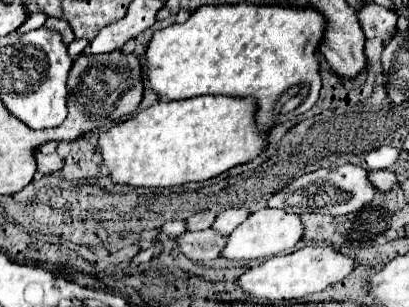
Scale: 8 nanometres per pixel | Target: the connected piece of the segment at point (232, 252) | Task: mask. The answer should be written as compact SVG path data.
M263 207L255 213L251 213L241 225L237 225L237 229L229 235L229 239L221 251L221 257L235 259L235 261L253 261L253 259L273 257L273 255L291 251L299 243L301 235L303 235L303 223L301 223L299 215L285 213L283 209Z

